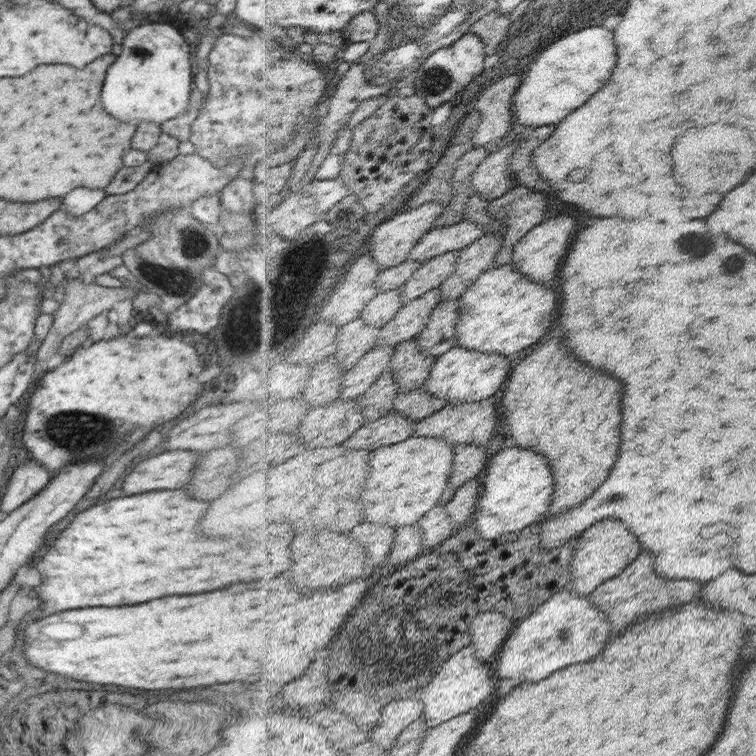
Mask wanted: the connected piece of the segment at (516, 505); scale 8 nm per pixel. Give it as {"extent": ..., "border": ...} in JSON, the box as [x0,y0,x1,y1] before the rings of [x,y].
{"extent":[474,445,556,540],"border":[[[515,445],[499,451],[490,460],[483,481],[483,494],[474,521],[488,540],[514,532],[519,534],[534,523],[542,522],[555,499],[556,477],[551,460],[532,448]]]}

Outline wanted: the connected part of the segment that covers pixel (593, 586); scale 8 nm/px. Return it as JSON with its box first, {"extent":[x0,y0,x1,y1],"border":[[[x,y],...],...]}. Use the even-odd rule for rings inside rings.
{"extent":[571,516,644,596],"border":[[[613,516],[607,518],[594,527],[589,528],[581,538],[581,546],[576,558],[574,558],[574,574],[576,580],[571,585],[579,596],[591,596],[599,587],[612,581],[612,578],[624,573],[644,551],[639,536],[632,532],[632,529],[619,518]]]}

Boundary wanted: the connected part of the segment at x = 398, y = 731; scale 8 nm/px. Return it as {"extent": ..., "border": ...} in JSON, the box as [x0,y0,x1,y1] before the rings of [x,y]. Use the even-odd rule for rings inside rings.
{"extent":[371,696,425,752],"border":[[[421,696],[398,698],[388,702],[383,708],[383,720],[372,731],[371,740],[377,740],[379,746],[390,752],[399,742],[403,732],[420,720],[425,714],[425,704]]]}

